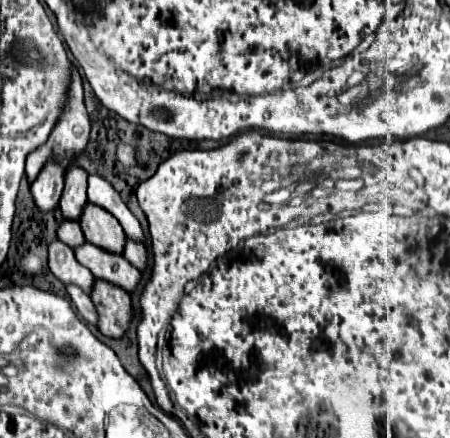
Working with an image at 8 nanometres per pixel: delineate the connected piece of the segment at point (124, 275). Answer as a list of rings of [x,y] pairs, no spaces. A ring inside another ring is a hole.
[[[82,243],[74,247],[74,255],[78,263],[88,267],[96,279],[104,279],[126,291],[132,291],[140,281],[140,271],[132,267],[132,263],[124,255],[110,253],[92,243]]]

